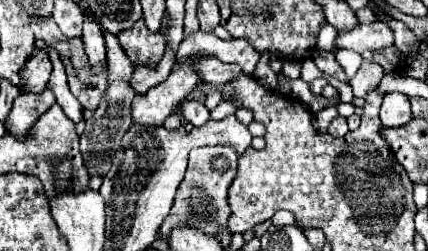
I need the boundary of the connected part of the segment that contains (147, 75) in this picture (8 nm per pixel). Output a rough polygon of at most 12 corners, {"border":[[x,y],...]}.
{"border":[[166,44],[156,68],[137,67],[129,81],[135,95],[165,81],[175,62]]}

